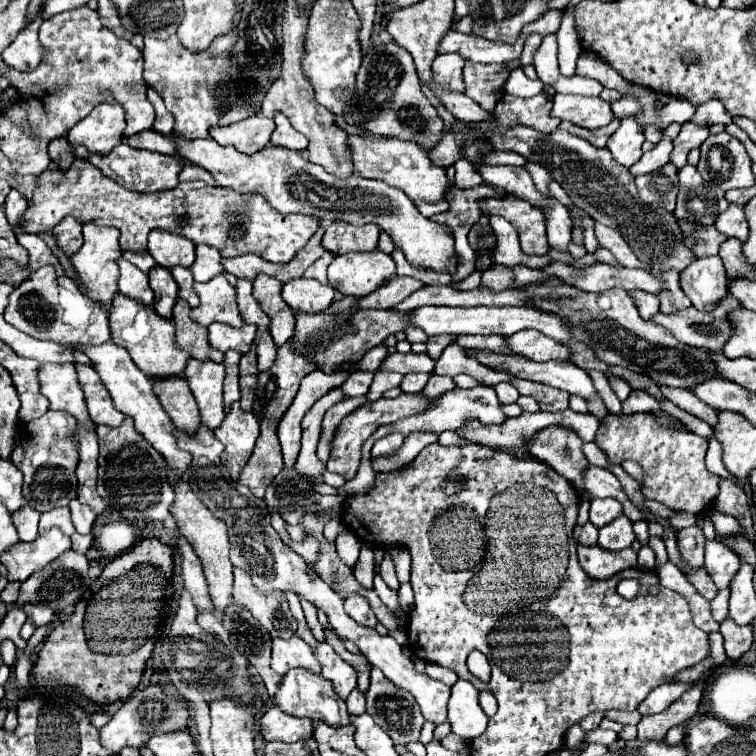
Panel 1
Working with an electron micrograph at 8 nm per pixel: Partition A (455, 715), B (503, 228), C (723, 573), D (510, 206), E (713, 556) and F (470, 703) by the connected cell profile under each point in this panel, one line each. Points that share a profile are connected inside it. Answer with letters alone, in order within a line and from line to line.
A F
B
C E
D

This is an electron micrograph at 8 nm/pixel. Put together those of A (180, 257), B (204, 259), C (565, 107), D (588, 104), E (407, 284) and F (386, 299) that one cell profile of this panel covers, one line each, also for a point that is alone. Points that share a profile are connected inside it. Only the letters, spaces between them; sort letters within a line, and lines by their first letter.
A
B
C D
E F

